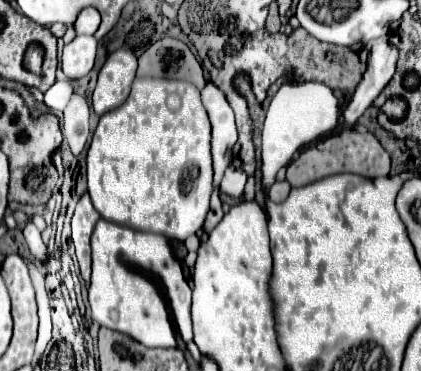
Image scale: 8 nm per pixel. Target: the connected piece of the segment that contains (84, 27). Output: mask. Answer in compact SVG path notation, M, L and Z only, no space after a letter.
M84 8L74 22L76 34L94 34L98 26L100 26L100 14L96 8Z

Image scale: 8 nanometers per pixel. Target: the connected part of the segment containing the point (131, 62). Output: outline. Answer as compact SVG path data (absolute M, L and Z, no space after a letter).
M120 48L104 62L96 88L92 92L92 108L98 116L126 102L136 74L136 56L130 48Z

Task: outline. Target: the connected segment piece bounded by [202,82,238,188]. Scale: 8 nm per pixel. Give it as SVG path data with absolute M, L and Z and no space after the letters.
M206 82L206 86L202 88L202 104L212 122L214 188L218 188L224 176L224 170L232 160L232 146L238 139L235 115L224 92L214 82Z

